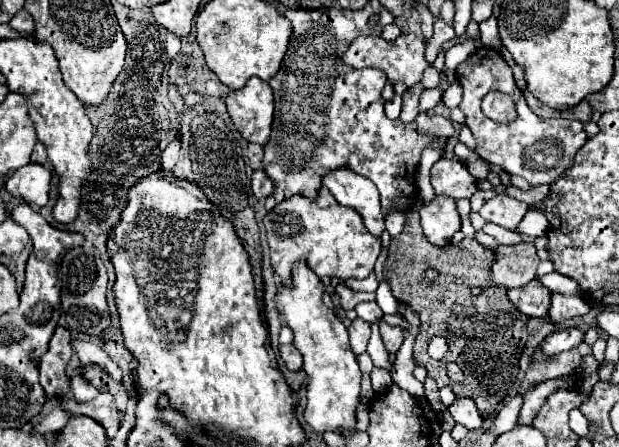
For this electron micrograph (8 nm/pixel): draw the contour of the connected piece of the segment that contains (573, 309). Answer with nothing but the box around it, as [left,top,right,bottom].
[549,291,591,325]

